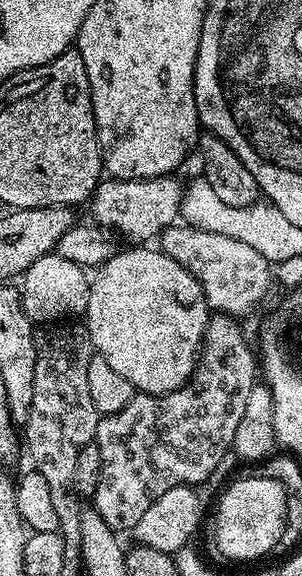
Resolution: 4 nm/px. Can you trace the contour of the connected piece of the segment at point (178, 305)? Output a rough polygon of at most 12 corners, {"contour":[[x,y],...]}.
{"contour":[[153,246],[92,273],[83,324],[137,392],[193,377],[211,305]]}

